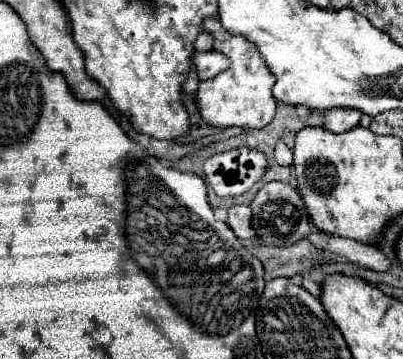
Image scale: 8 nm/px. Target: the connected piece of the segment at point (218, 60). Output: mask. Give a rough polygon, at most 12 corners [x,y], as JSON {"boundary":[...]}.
{"boundary":[[201,52],[193,64],[201,80],[229,68],[229,58],[219,52]]}

